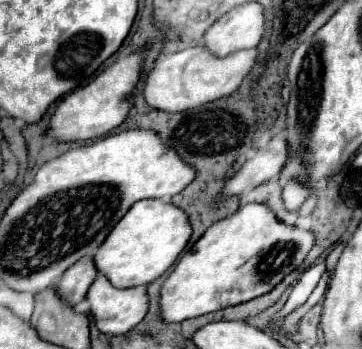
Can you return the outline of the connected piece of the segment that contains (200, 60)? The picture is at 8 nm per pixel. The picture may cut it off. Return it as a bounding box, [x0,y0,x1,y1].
[142,46,256,112]

